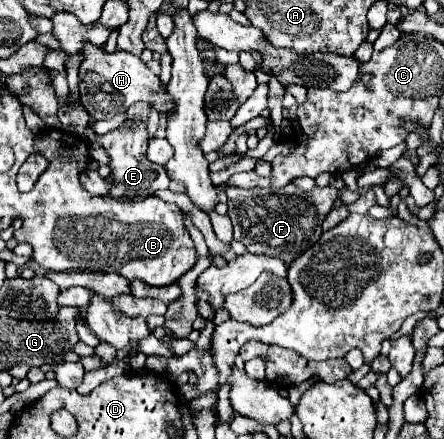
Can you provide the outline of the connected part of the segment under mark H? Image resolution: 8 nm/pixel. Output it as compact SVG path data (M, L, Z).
M84 44L80 54L84 56L78 68L80 100L82 106L92 114L92 122L112 118L118 112L128 110L128 106L138 100L152 104L160 114L166 114L172 108L172 98L160 86L160 78L148 70L148 66L142 62L140 56L122 50L106 52L106 48L96 48L94 44Z

